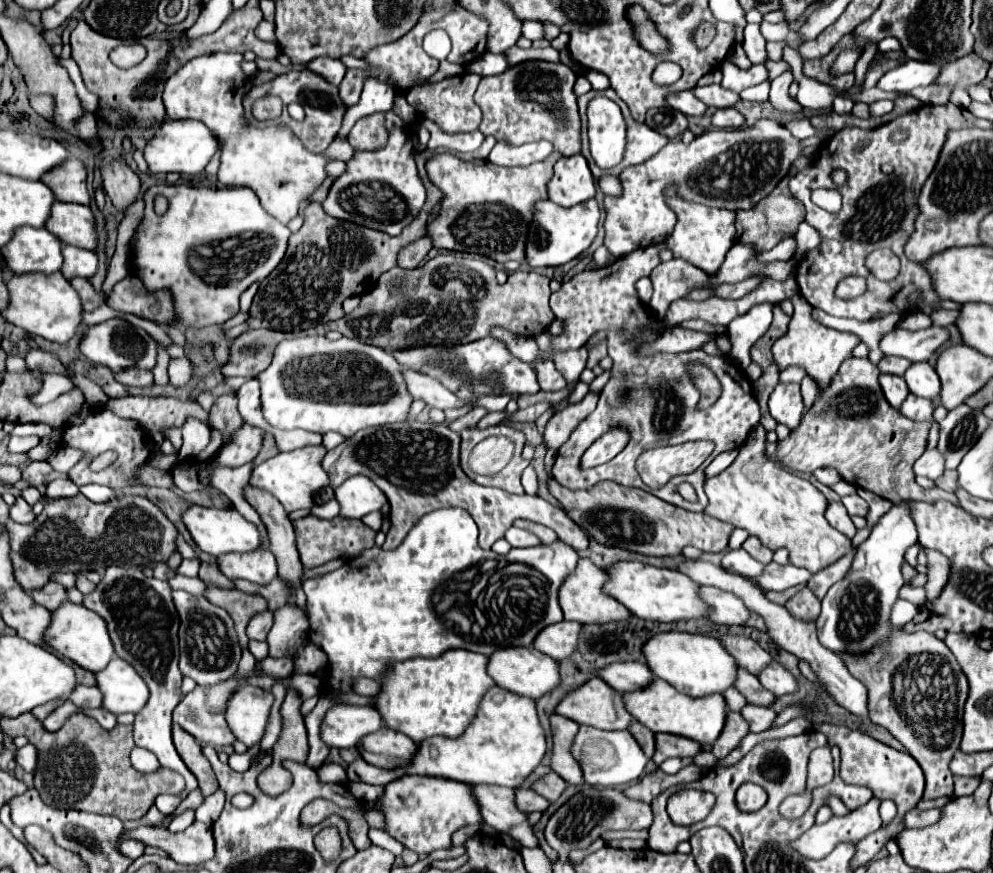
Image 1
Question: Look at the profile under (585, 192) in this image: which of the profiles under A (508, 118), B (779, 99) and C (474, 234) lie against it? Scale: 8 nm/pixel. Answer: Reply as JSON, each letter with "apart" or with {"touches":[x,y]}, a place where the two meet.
{"A":{"touches":[571,155]},"B":"apart","C":{"touches":[552,178]}}

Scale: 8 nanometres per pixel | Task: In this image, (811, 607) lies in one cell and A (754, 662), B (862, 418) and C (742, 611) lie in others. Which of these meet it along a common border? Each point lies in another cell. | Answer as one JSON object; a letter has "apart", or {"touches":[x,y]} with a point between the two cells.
{"A":"apart","B":"apart","C":"apart"}

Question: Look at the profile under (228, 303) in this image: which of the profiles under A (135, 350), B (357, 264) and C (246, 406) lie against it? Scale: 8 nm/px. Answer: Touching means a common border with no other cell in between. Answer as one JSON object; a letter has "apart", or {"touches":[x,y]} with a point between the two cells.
{"A":"apart","B":{"touches":[279,263]},"C":"apart"}

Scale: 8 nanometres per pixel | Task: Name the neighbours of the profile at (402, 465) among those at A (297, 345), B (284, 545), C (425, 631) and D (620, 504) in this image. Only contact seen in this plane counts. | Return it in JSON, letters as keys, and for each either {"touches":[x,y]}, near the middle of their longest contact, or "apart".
{"A":{"touches":[377,424]},"B":"apart","C":{"touches":[433,511]},"D":{"touches":[573,521]}}

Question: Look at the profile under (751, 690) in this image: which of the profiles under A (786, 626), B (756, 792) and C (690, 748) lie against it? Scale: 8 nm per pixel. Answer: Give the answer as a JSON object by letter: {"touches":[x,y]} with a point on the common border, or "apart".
{"A":"apart","B":"apart","C":"apart"}

